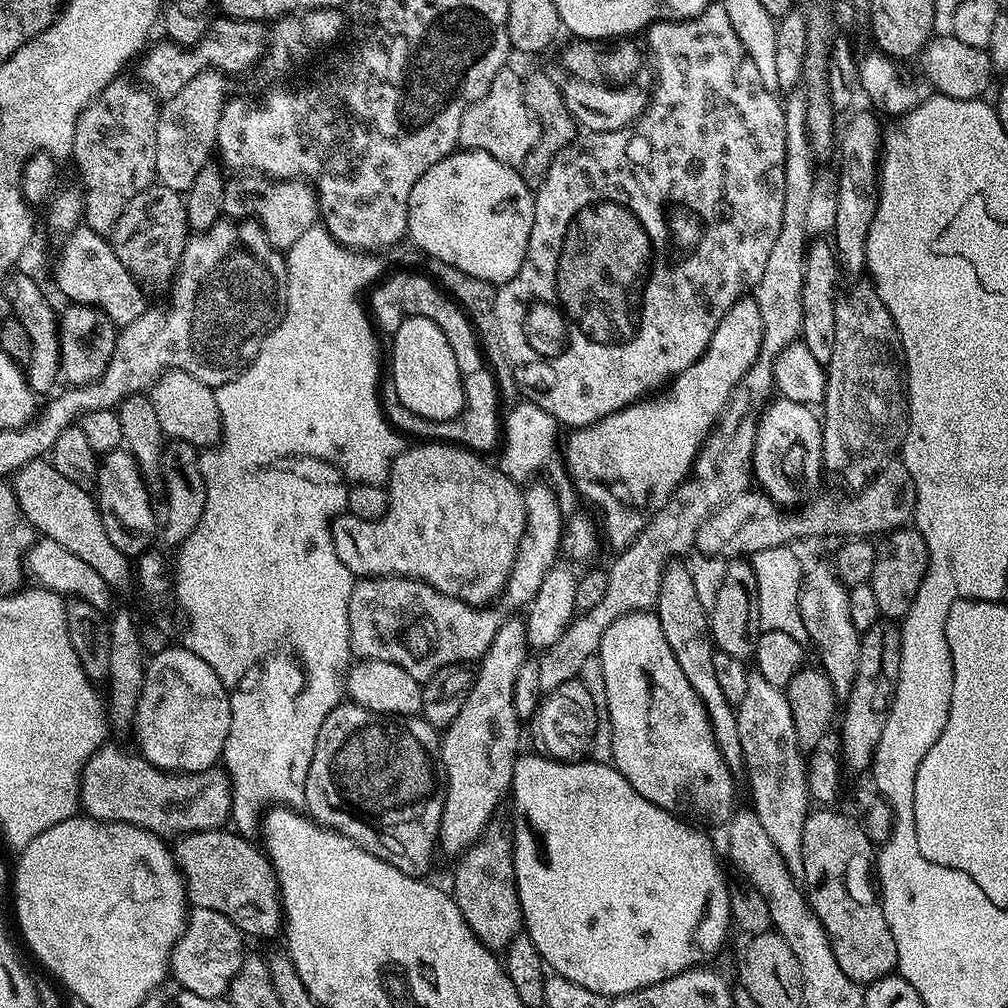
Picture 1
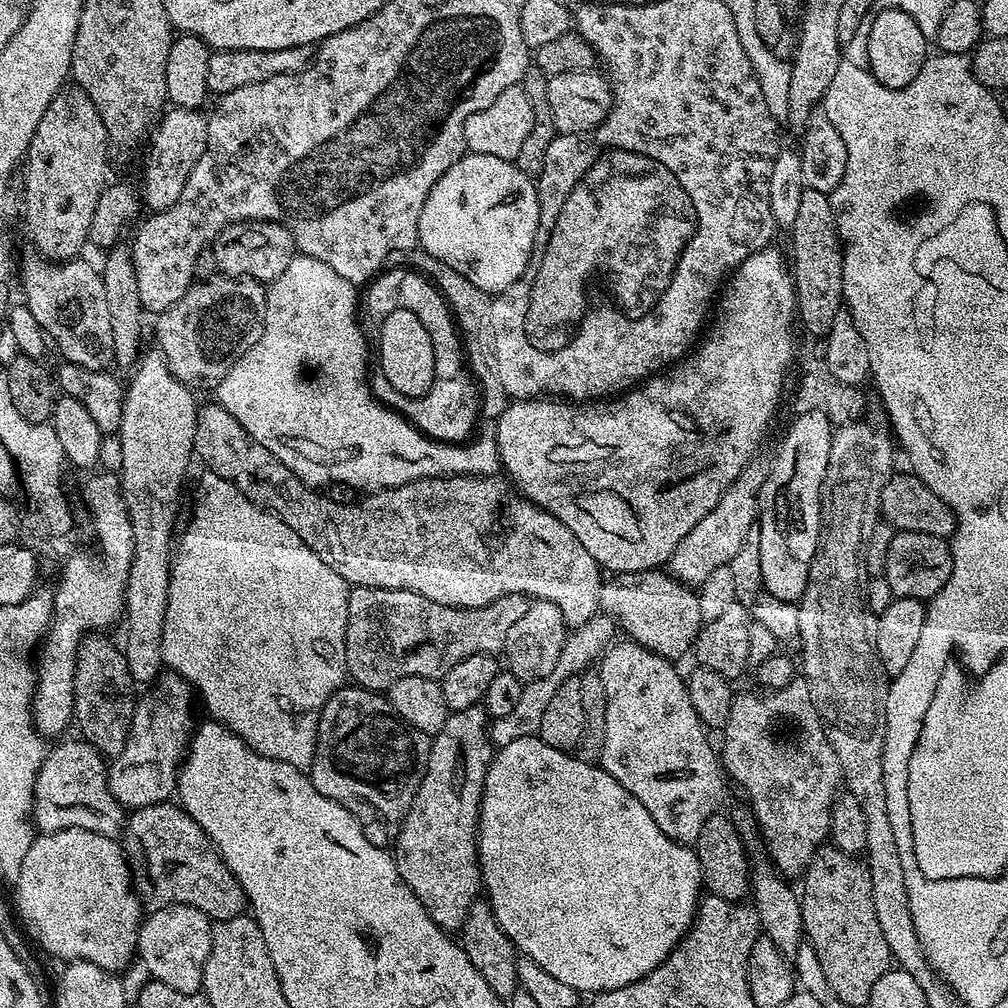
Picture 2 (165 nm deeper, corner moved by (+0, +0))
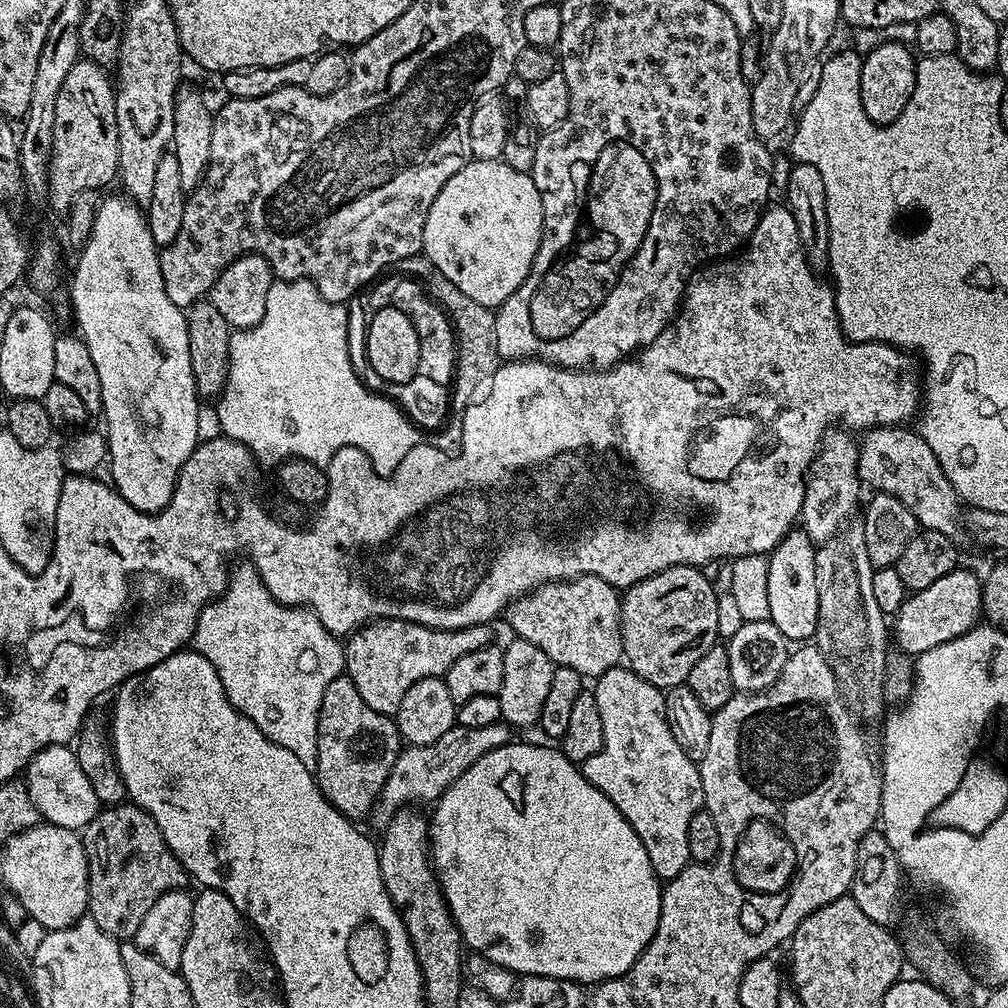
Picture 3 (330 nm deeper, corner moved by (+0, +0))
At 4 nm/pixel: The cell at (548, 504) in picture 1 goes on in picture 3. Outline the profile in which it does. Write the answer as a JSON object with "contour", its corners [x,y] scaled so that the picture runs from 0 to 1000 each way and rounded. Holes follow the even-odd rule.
{"contour":[[[370,615],[344,632],[341,639],[343,670],[355,681],[355,688],[359,688],[359,696],[363,696],[367,704],[392,711],[403,685],[407,685],[411,677],[428,671],[439,672],[446,661],[466,649],[466,645],[485,642],[489,638],[488,625],[483,619],[438,625],[402,615]]]}

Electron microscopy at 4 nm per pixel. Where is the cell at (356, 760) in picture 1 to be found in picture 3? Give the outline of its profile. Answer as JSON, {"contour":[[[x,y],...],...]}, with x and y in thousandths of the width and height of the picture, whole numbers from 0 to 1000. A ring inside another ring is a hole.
{"contour":[[[338,669],[323,681],[315,708],[315,752],[312,769],[317,787],[340,810],[357,815],[364,806],[372,803],[379,780],[383,772],[387,772],[387,764],[398,745],[399,735],[392,713],[367,704],[348,673]]]}

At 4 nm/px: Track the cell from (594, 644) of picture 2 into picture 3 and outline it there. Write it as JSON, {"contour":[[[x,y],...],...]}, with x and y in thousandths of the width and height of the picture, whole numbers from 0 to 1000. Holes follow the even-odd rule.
{"contour":[[[499,716],[478,720],[475,724],[470,720],[453,720],[442,724],[442,728],[427,736],[427,740],[402,741],[387,764],[387,772],[383,772],[379,780],[377,793],[371,803],[372,809],[377,809],[378,814],[384,815],[398,802],[412,799],[412,794],[432,795],[441,782],[445,782],[455,770],[462,768],[462,764],[466,764],[466,760],[470,760],[470,756],[474,756],[478,748],[494,744],[509,733],[508,729],[509,723]]]}

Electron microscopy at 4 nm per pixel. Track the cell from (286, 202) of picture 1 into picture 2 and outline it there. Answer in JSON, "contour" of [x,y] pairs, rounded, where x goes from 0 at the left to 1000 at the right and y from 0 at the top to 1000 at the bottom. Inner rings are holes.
{"contour":[[[237,218],[234,222],[225,222],[214,233],[209,243],[215,256],[217,269],[223,274],[241,274],[248,278],[269,280],[288,264],[290,255],[295,253],[294,241],[290,230],[284,224],[273,222],[270,218]]]}

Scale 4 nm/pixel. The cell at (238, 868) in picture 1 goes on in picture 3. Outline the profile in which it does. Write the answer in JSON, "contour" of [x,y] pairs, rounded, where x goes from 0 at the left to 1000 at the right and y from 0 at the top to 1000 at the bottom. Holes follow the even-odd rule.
{"contour":[[[124,796],[104,801],[81,822],[87,852],[86,908],[105,927],[120,935],[134,930],[145,903],[157,895],[162,885],[186,882],[187,865],[165,839],[161,823],[145,804]]]}

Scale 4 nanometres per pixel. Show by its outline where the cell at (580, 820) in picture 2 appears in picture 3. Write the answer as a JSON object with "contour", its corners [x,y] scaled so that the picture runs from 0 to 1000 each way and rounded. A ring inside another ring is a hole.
{"contour":[[[505,736],[494,744],[486,744],[486,748],[478,748],[478,752],[474,752],[474,756],[470,756],[462,768],[455,770],[437,787],[425,818],[429,859],[456,930],[471,947],[480,949],[488,956],[502,958],[502,962],[517,969],[545,968],[555,972],[569,972],[576,978],[590,978],[596,972],[604,972],[625,962],[637,942],[641,942],[645,931],[649,931],[655,910],[657,874],[645,859],[645,847],[641,847],[637,831],[633,831],[633,827],[629,827],[629,819],[617,812],[617,804],[613,804],[613,800],[609,800],[609,796],[605,796],[605,792],[601,792],[593,780],[586,778],[573,759],[565,756],[565,752],[562,752],[555,741],[512,737]]]}

